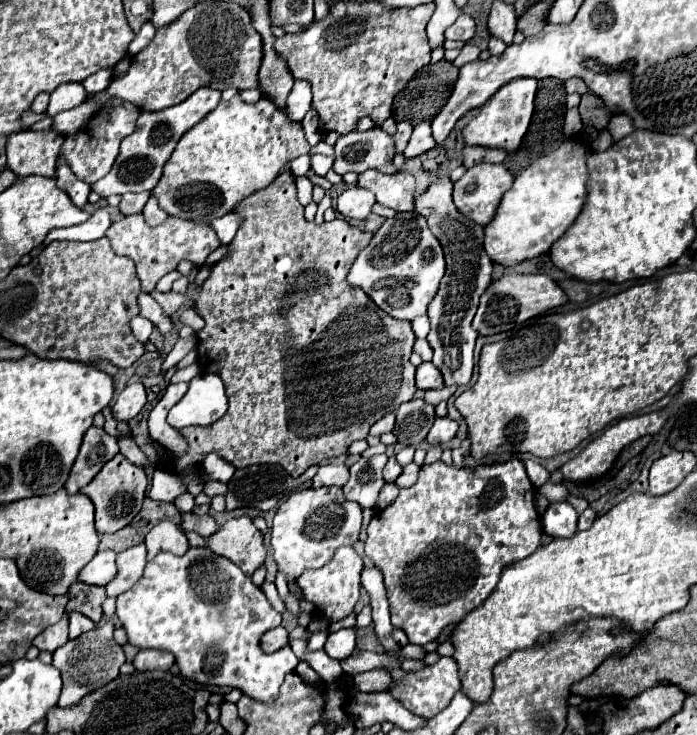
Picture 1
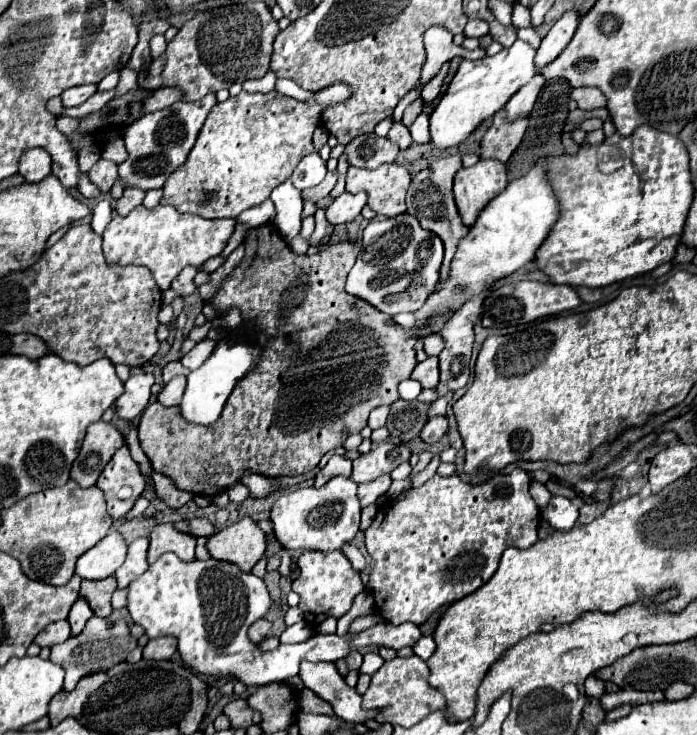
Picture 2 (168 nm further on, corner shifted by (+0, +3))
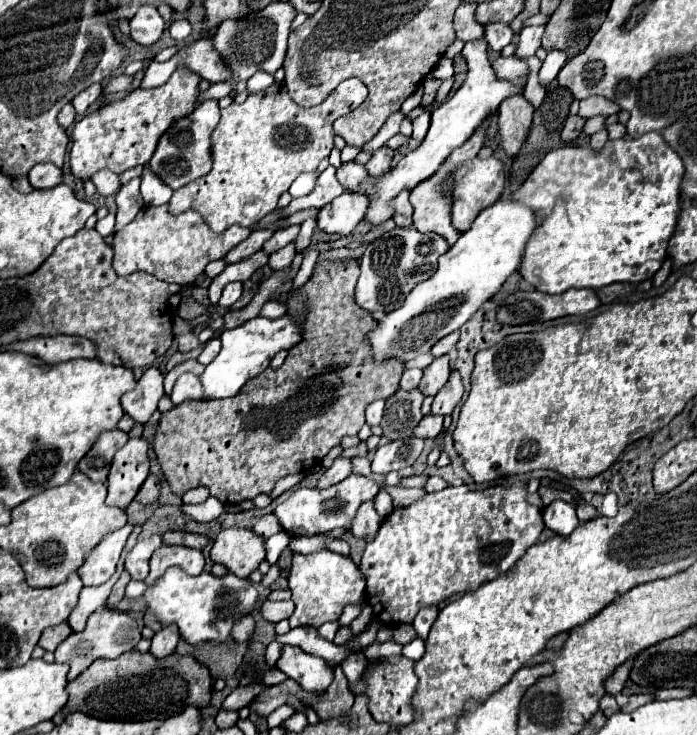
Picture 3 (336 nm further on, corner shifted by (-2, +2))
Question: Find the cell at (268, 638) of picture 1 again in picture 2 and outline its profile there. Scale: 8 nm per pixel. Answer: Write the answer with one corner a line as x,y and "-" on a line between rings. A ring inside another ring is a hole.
260,619
260,621
256,621
256,623
250,627
250,639
252,639
256,645
260,645
260,643
268,637
270,629
272,629
272,623
266,621
266,619

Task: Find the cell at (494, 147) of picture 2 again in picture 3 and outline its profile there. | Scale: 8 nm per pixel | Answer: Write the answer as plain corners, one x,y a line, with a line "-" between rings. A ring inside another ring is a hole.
522,94
508,96
500,104
498,108
498,128
502,138
500,146
506,150
506,154
514,156
520,150
522,142
528,136
532,114
534,114
534,108

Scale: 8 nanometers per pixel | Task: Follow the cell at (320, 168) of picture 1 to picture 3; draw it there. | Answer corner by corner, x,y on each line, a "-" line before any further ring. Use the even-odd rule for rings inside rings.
316,172
300,174
300,176
292,182
292,186
290,186
290,190
288,190
288,192
292,194
292,198
306,196
306,194
310,194
310,192
312,192
312,188
314,188
316,180
318,180
318,174
316,174

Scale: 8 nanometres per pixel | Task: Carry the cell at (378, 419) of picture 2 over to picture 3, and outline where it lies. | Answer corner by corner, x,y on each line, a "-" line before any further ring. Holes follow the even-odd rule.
376,400
376,402
368,404
368,408
366,408
366,424
370,424
370,426
380,424
382,412
384,412
384,400

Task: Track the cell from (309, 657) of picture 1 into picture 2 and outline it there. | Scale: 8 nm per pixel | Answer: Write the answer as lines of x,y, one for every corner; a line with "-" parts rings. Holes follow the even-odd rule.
300,621
300,623
284,629
284,633
280,635
280,643
302,643
310,637
312,637
312,629
304,621

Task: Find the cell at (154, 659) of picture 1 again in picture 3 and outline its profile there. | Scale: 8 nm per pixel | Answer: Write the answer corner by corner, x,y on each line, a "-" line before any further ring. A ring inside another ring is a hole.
164,626
162,630
158,630
158,632
154,634
150,652
152,652
156,658
166,658
166,656
170,656
170,654
176,650
178,640
180,640
178,626

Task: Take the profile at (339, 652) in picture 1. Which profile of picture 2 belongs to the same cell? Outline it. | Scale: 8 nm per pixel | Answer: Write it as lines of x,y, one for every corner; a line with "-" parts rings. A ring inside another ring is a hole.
164,553
144,575
128,585
130,617
150,639
172,635
178,639
178,653
186,667
202,675
232,675
246,687
260,687
296,677
302,661
338,661
350,651
368,645
384,645
398,651
402,647
414,647
422,637
420,627
412,623
402,623
398,627
378,623
360,633
314,635
298,645
278,645
274,651
262,651
250,641
248,629
254,621
266,617
270,605
270,595
260,577
242,573
238,565
212,557
206,561
182,561
174,553

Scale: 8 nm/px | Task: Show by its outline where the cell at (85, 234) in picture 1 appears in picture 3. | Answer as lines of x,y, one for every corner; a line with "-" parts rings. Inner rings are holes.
108,214
108,216
100,218
98,224
96,224
96,230
98,230
102,236
112,234
112,232
114,232
114,214

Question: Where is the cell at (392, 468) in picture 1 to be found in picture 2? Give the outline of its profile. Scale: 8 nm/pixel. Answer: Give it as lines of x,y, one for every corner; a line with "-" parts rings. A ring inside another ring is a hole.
386,473
386,475
378,477
378,479
372,481
372,483
362,483
362,485
358,485
358,499
360,499
362,507
376,503
376,499
388,491
390,483
392,483
392,479
390,479
390,475

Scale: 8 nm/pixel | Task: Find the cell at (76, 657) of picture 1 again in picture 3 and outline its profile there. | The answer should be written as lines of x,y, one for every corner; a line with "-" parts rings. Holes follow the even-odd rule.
98,610
92,612
88,618
88,626
86,630
78,632
78,634
70,634
58,648
56,648
56,662
68,662
70,664
70,672
68,672
68,680
74,680
76,676
80,676
94,660
98,658
116,658
128,650
134,650
136,644
140,642
140,626
136,624
136,620
126,614
126,612
116,612
116,610

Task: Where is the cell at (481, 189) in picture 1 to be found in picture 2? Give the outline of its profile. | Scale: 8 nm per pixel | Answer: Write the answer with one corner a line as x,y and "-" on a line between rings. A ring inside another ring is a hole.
480,159
468,169
460,169
454,177
454,199
462,221
470,227
480,211
508,185
506,165
494,159

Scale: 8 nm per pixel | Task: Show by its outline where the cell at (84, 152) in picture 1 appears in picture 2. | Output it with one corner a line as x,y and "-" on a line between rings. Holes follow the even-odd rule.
98,159
94,163
94,167
86,173
88,179
104,193
110,191
110,187
116,183
118,179
118,171
116,171
116,163
114,161
106,161
106,159

